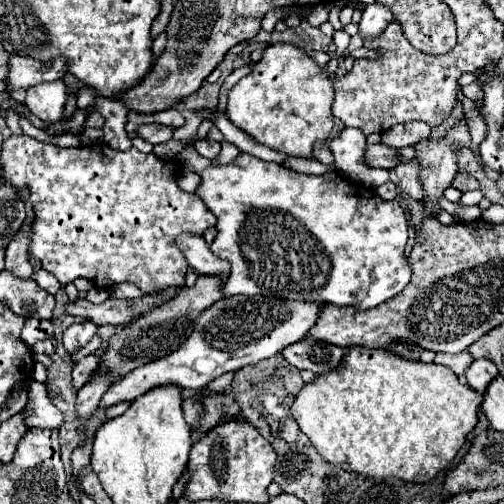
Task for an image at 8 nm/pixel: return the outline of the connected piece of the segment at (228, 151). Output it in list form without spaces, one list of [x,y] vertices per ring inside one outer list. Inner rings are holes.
[[[223,142],[223,150],[221,150],[221,154],[217,156],[217,162],[221,162],[221,164],[231,164],[237,156],[239,156],[239,148],[233,146],[233,144],[229,144],[229,142]]]

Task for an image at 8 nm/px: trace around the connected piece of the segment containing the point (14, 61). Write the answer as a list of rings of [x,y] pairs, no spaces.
[[[11,56],[7,60],[7,64],[9,64],[9,74],[7,74],[7,84],[9,84],[7,92],[9,94],[17,92],[17,90],[29,90],[35,84],[59,80],[65,76],[63,58],[57,58],[51,64],[43,64],[43,62],[35,62],[33,58]]]

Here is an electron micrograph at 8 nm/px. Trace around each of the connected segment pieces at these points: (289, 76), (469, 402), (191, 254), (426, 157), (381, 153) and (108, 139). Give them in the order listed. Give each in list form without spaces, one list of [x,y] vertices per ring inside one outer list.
[[[271,44],[253,72],[241,78],[229,92],[227,118],[249,134],[285,156],[313,158],[313,146],[325,144],[333,130],[333,86],[321,68],[293,44]]]
[[[355,346],[349,348],[339,370],[321,374],[315,382],[303,386],[291,412],[301,432],[327,462],[353,474],[371,478],[403,478],[405,482],[425,484],[445,470],[465,444],[469,432],[477,426],[481,402],[483,394],[463,386],[445,366],[411,362],[395,354]]]
[[[181,234],[177,238],[177,246],[185,254],[185,258],[193,270],[197,270],[199,274],[217,274],[223,282],[227,280],[227,274],[231,272],[229,262],[215,258],[215,254],[209,250],[203,236]]]
[[[463,116],[443,138],[439,140],[431,140],[431,138],[425,138],[423,142],[417,142],[415,144],[415,152],[417,152],[417,160],[419,160],[419,180],[423,184],[423,206],[427,206],[427,214],[431,216],[439,216],[439,210],[441,208],[441,198],[443,198],[443,192],[445,188],[451,186],[457,170],[459,170],[459,148],[469,148],[471,146],[471,134],[469,134],[469,126],[467,126],[467,116]]]
[[[385,144],[369,146],[367,148],[367,164],[369,166],[377,166],[377,168],[391,170],[393,166],[397,166],[395,154],[399,154],[399,150],[397,148],[391,148],[391,146],[385,146]]]
[[[95,96],[93,104],[95,104],[95,110],[99,110],[99,114],[103,114],[103,118],[105,118],[103,142],[115,150],[126,151],[130,149],[132,140],[128,137],[129,134],[125,132],[127,108],[123,106],[123,102]]]

